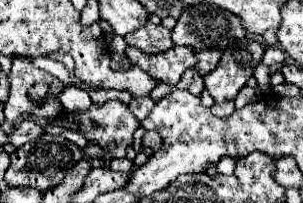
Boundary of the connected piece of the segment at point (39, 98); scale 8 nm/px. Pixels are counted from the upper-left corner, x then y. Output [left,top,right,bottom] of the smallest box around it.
[28,80,50,104]

